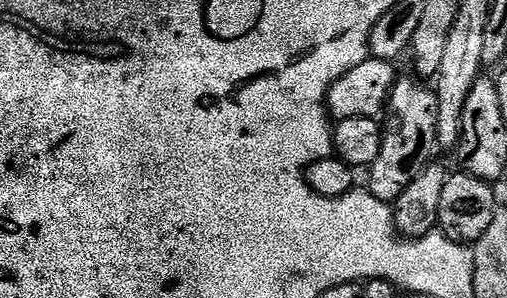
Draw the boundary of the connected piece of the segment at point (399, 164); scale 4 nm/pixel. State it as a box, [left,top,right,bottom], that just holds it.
[368,78,438,205]

